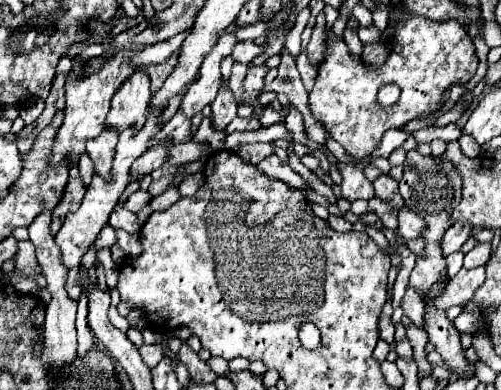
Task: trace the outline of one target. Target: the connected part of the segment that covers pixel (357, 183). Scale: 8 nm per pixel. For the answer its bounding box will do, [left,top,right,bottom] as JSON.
[339,161,375,203]

